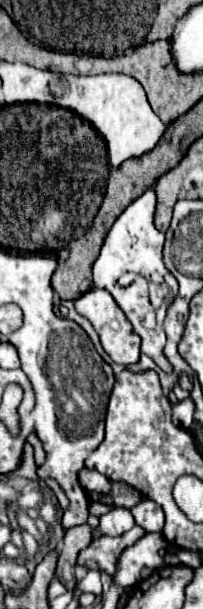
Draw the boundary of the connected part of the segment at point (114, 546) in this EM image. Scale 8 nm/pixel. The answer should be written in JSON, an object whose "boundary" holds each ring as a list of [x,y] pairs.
{"boundary":[[[134,525],[130,531],[118,535],[118,537],[108,537],[108,535],[100,535],[96,539],[92,539],[92,543],[80,551],[78,555],[78,565],[86,567],[86,569],[98,569],[108,573],[110,577],[114,577],[116,573],[116,563],[118,557],[122,555],[122,551],[130,545],[134,545],[138,539],[142,539],[146,535],[146,531],[140,525]]]}

